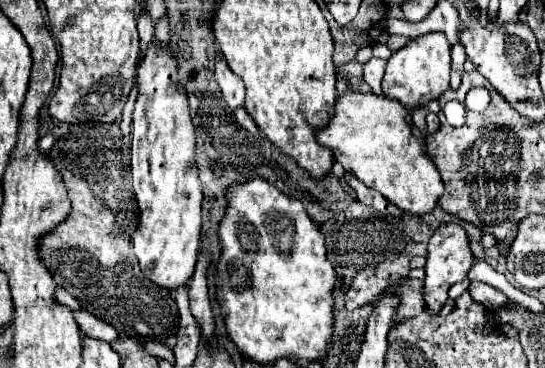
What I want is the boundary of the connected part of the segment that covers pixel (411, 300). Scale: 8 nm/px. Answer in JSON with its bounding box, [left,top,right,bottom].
[386,277,426,323]

